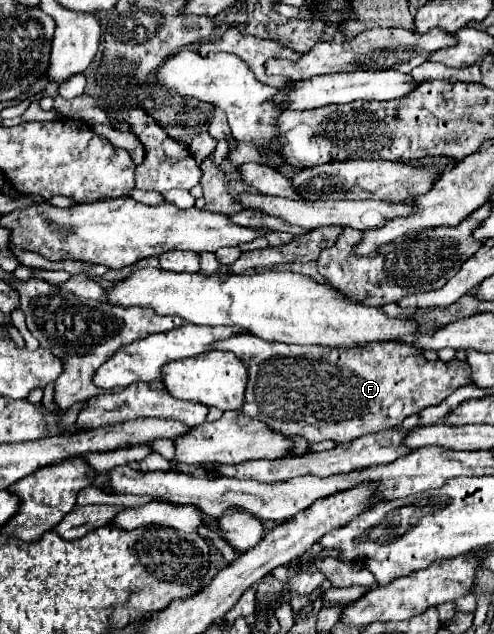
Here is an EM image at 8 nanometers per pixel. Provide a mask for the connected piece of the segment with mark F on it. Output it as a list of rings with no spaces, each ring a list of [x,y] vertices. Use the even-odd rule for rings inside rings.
[[[234,334],[226,340],[218,340],[210,344],[210,350],[230,350],[234,352],[248,370],[248,386],[244,394],[242,414],[248,418],[264,422],[270,430],[286,436],[302,436],[308,442],[334,440],[350,442],[358,436],[382,432],[398,426],[404,418],[418,414],[426,406],[440,404],[446,396],[450,396],[456,388],[470,384],[470,368],[460,360],[434,360],[428,362],[422,358],[422,352],[410,344],[400,342],[380,342],[380,344],[364,344],[354,348],[328,348],[328,346],[298,346],[298,344],[282,344],[268,342],[256,338],[252,334]]]

